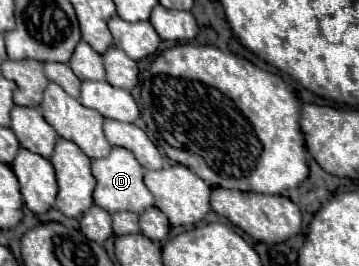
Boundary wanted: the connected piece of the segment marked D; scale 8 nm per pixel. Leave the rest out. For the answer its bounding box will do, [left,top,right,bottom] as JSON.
[91,147,153,213]

